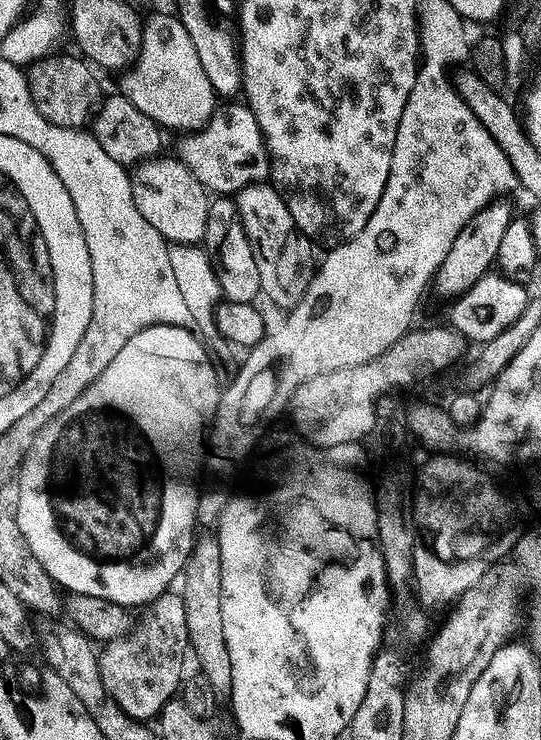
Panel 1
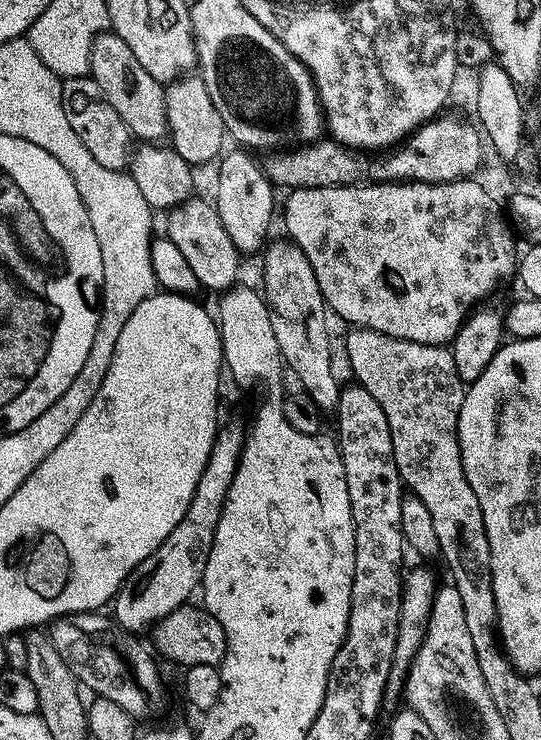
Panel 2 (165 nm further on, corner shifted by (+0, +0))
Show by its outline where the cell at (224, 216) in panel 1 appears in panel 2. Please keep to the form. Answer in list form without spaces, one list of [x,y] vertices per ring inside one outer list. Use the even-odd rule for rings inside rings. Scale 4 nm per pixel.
[[[236,150],[240,152],[229,151],[227,155],[219,161],[220,177],[216,180],[216,197],[214,203],[216,213],[222,218],[222,226],[226,226],[226,234],[230,234],[230,242],[234,242],[237,251],[241,257],[248,258],[257,252],[257,254],[265,251],[266,245],[269,243],[268,227],[272,224],[272,215],[277,215],[278,204],[276,208],[277,189],[274,187],[271,180],[268,178],[267,171],[263,167],[256,165],[256,160],[251,151]]]

